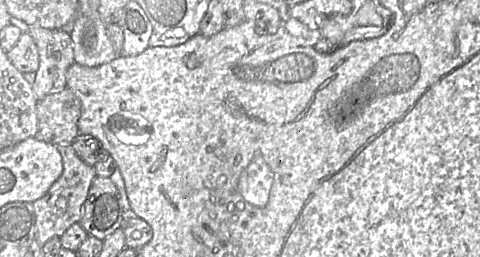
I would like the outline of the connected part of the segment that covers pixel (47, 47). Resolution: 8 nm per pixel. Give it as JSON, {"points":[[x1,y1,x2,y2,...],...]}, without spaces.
{"points":[[30,27,27,32,39,54,39,68,32,84,37,100,66,88,66,73,74,63,73,42,68,30]]}

